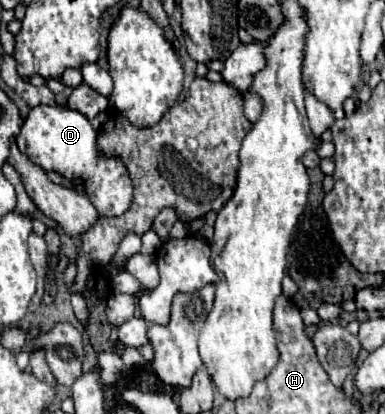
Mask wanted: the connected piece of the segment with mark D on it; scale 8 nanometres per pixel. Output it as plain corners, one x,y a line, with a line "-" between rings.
36,106
24,120
16,144
22,154
46,172
58,172
70,182
78,180
100,216
122,216
134,200
134,186
126,164
116,156
104,156
96,148
96,138
98,132
80,112
64,106

